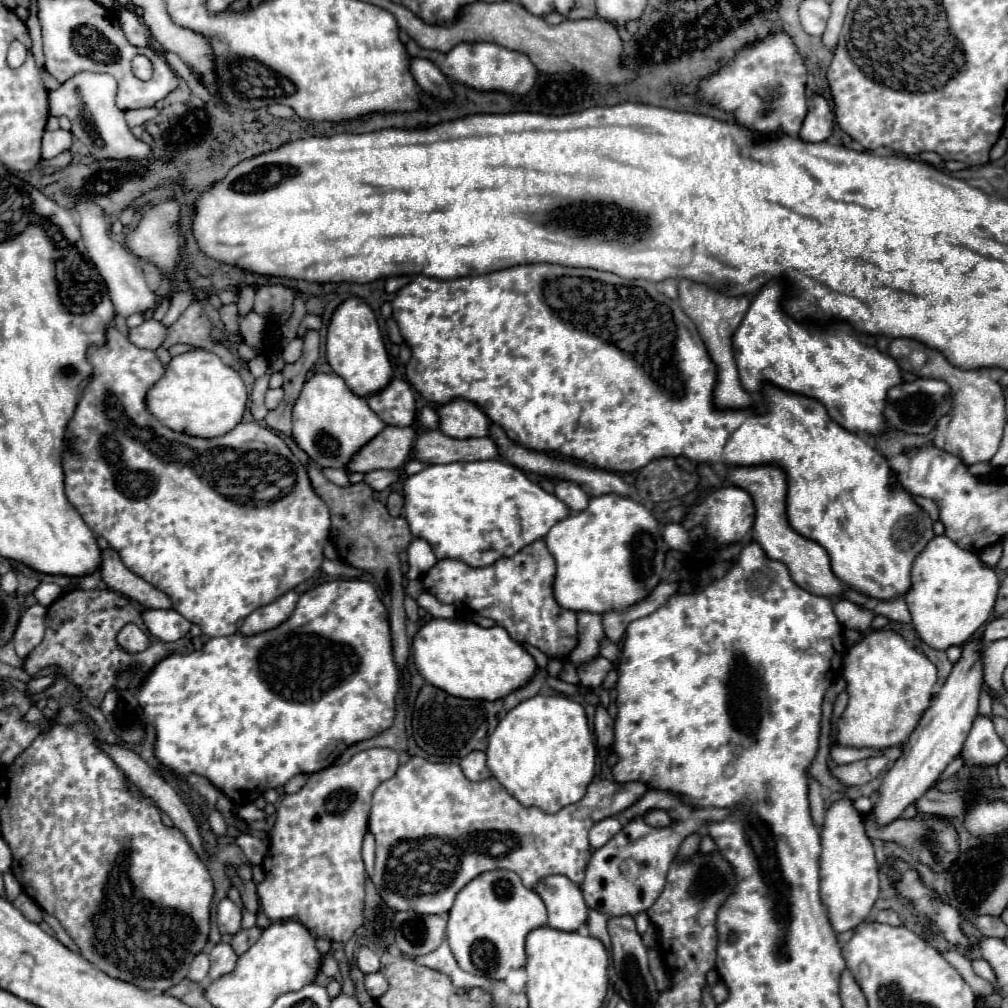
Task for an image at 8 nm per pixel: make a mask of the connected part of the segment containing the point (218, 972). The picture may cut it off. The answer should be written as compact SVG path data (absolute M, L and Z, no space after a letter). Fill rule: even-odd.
M224 942L216 944L214 950L210 952L210 962L212 962L210 980L218 980L218 978L230 974L230 970L234 970L234 966L236 966L236 960L238 960L238 956L230 948L230 944L224 944Z

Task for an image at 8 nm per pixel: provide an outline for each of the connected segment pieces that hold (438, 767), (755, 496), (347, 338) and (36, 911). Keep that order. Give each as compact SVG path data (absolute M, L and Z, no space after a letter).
M412 756L390 780L376 788L372 798L368 820L368 830L376 836L376 864L372 882L390 908L414 910L418 914L446 914L452 908L458 890L462 890L478 874L498 868L516 872L524 886L532 890L536 882L548 874L564 874L572 882L580 884L592 854L588 842L592 824L608 816L616 816L624 808L632 806L644 794L644 790L646 786L642 782L618 784L600 780L588 786L588 792L580 802L564 806L556 814L544 814L540 808L522 806L496 778L470 782L458 764L432 764L425 758Z
M774 464L728 466L728 482L746 490L752 496L754 506L756 506L756 522L752 528L752 540L762 546L766 556L784 562L794 582L802 586L804 590L810 590L810 594L838 598L842 592L842 584L830 570L830 560L828 560L826 550L820 544L796 534L796 530L792 530L792 526L788 524L788 516L786 516L788 482L786 482L784 470Z
M360 298L346 300L334 312L328 326L326 356L332 370L360 398L366 398L366 394L370 394L370 390L378 390L378 386L386 386L386 382L390 382L392 378L392 366L386 354L386 346L382 342L382 334L376 324L374 312Z
M20 894L14 902L12 902L28 920L32 920L32 922L42 922L42 914L40 914L40 908L38 908L38 904L30 898L30 896L26 896L26 894Z

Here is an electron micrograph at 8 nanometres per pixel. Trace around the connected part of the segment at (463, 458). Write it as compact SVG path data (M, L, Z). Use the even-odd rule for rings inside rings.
M440 430L422 432L414 446L416 458L430 464L446 462L476 462L476 460L498 460L500 450L492 438L468 438L456 440L446 438Z

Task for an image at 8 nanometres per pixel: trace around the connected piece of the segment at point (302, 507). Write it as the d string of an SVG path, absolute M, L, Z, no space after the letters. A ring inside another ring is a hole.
M116 328L108 330L108 342L102 348L90 348L88 352L88 360L94 366L94 374L92 374L92 382L86 386L78 406L76 406L76 414L68 424L68 442L70 442L70 450L64 454L64 474L68 480L66 486L66 494L70 504L78 510L78 514L82 516L82 520L88 524L88 528L96 534L102 536L104 540L108 540L108 544L118 550L122 562L140 578L144 578L146 582L150 582L152 586L156 586L158 590L162 590L164 594L170 596L174 610L180 612L186 620L190 620L192 624L198 624L200 630L208 636L230 636L236 634L236 622L246 618L246 614L252 614L258 606L266 606L270 602L274 602L274 598L280 598L282 594L294 590L298 584L306 582L308 578L312 578L316 574L316 570L320 568L322 560L324 560L324 544L328 542L328 532L330 532L330 512L326 510L326 502L322 502L322 498L318 498L318 494L314 494L314 488L310 486L310 478L306 468L300 464L300 460L292 454L292 450L286 446L286 442L270 428L260 426L258 422L240 422L232 432L228 432L222 438L212 438L212 440L202 440L202 438L192 438L188 434L180 434L174 432L166 426L162 426L146 408L146 394L150 390L150 386L154 386L154 382L158 382L162 378L162 374L166 372L166 368L162 366L162 362L158 360L158 356L152 350L142 350L138 346L134 346L126 336L122 336ZM180 448L188 448L190 458L192 460L182 460L180 456ZM214 454L222 456L224 460L224 468L222 474L218 474L216 468L212 468L212 474L216 474L216 478L210 478L198 472L198 464L194 458L206 458L210 456L214 458Z

